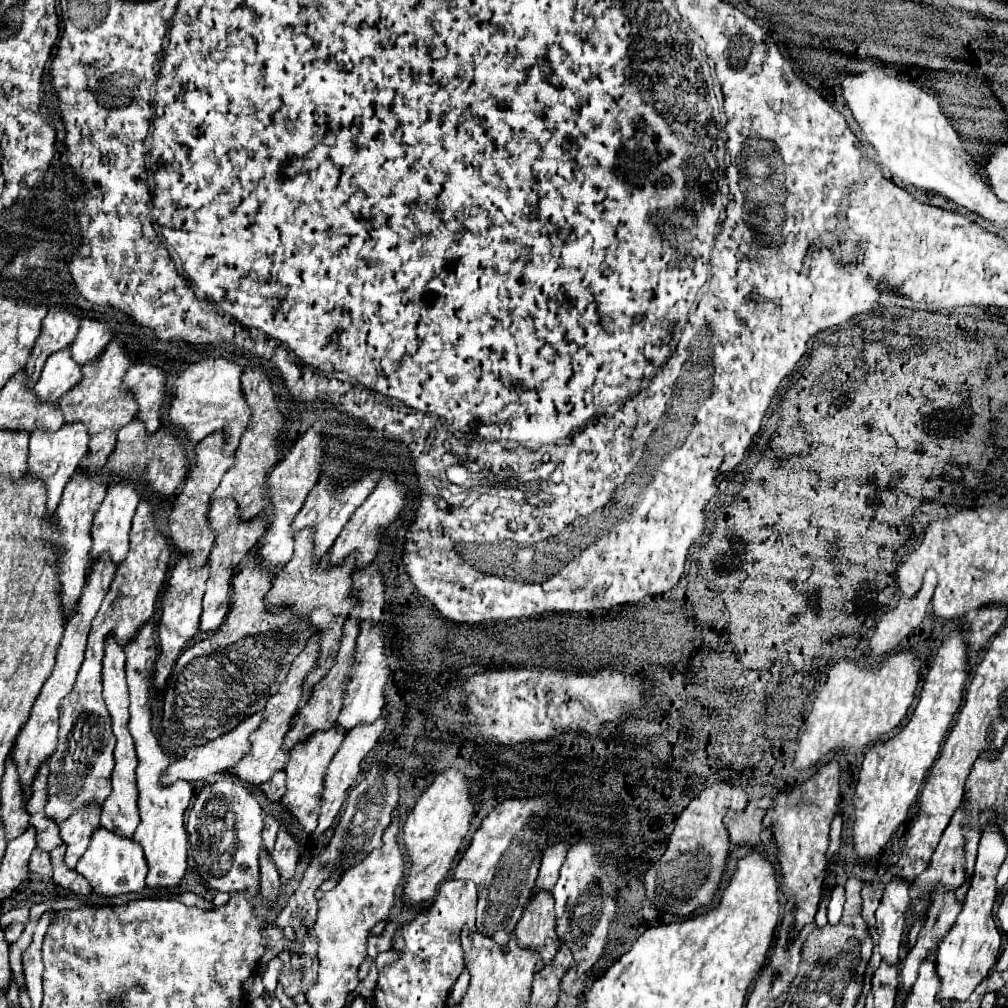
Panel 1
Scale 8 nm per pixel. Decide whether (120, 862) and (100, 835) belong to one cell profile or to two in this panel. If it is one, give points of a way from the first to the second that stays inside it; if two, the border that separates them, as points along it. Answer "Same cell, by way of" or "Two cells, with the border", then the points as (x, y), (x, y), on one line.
Same cell, by way of (119, 862), (112, 847)

